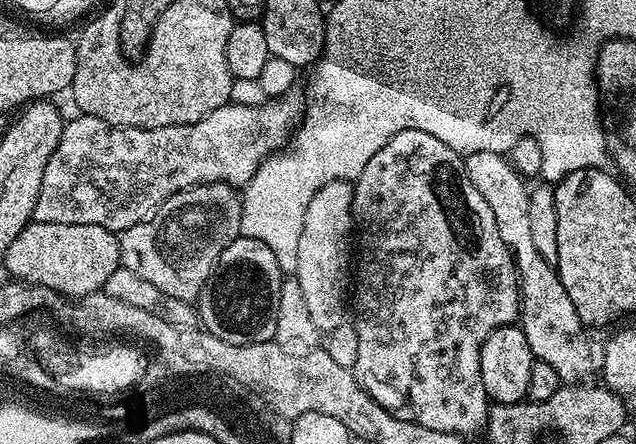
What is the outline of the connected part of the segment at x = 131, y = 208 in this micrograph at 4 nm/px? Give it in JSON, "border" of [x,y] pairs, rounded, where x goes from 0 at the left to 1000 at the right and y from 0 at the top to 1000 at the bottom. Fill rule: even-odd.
{"border":[[[464,203],[451,205],[439,221],[398,241],[362,227],[349,236],[349,245],[336,245],[336,255],[324,255],[318,273],[248,291],[176,286],[154,264],[121,257],[119,268],[108,266],[102,275],[91,336],[85,336],[79,363],[72,363],[72,390],[66,390],[66,426],[60,426],[50,491],[58,502],[160,507],[160,516],[187,525],[231,493],[274,435],[313,412],[360,412],[373,426],[382,423],[399,399],[412,360],[458,315],[475,266],[475,223],[465,212]]]}

